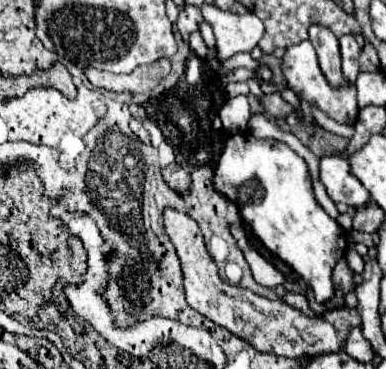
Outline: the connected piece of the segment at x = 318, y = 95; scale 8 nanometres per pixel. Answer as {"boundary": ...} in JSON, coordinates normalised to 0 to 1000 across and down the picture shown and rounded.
{"boundary":[[[785,108],[764,125],[749,125],[728,157],[728,190],[733,190],[733,211],[744,217],[749,238],[780,260],[795,282],[816,282],[821,293],[832,293],[852,320],[883,331],[883,336],[904,336],[915,341],[920,336],[920,320],[930,309],[930,293],[925,293],[925,249],[920,249],[920,233],[915,228],[889,228],[889,233],[858,233],[847,222],[847,211],[837,206],[832,184],[826,184],[826,168],[821,168],[821,146],[816,146],[816,130],[801,108]]]}

